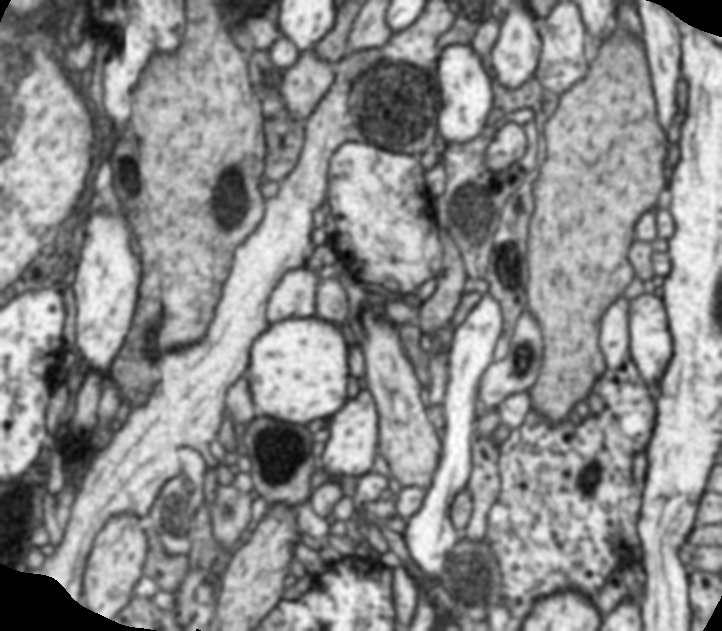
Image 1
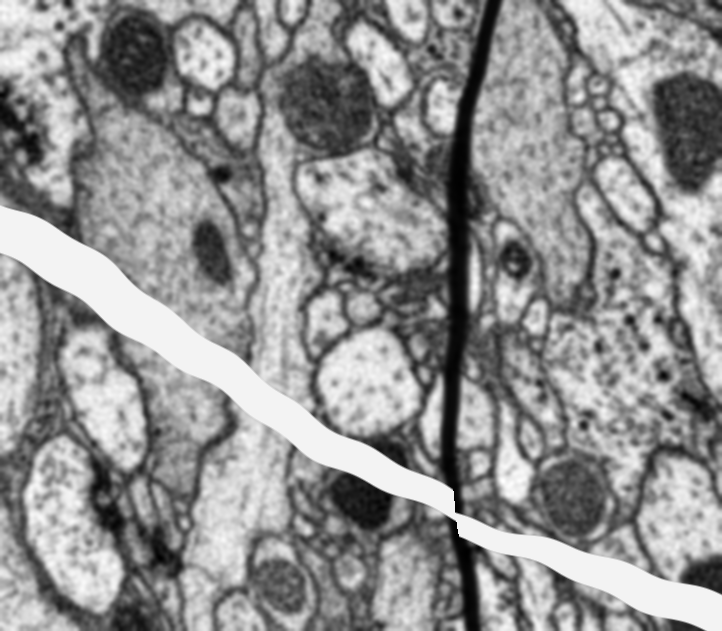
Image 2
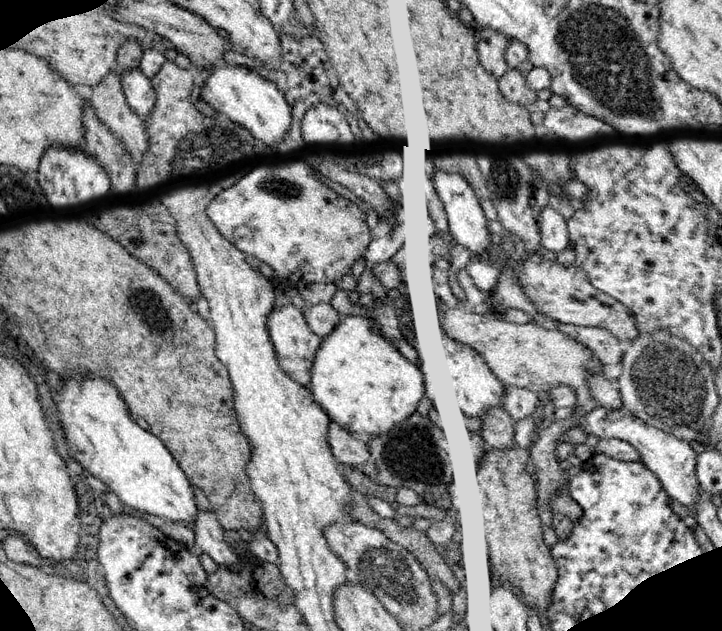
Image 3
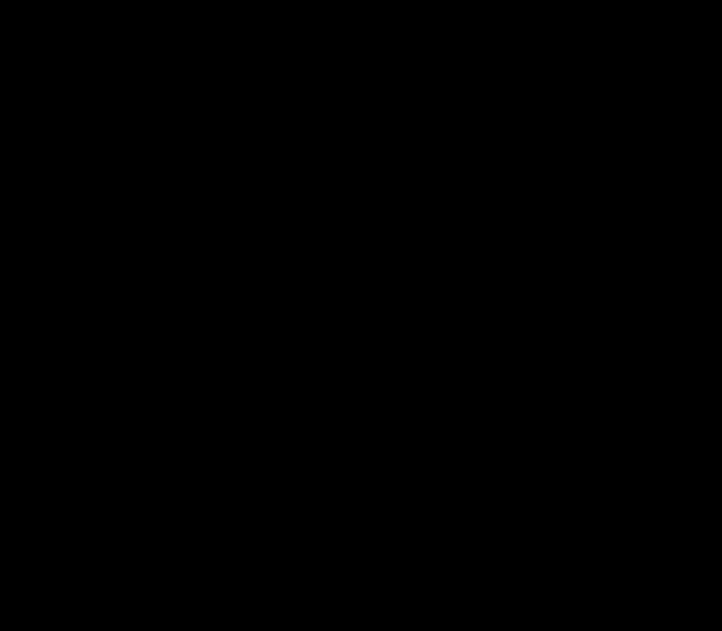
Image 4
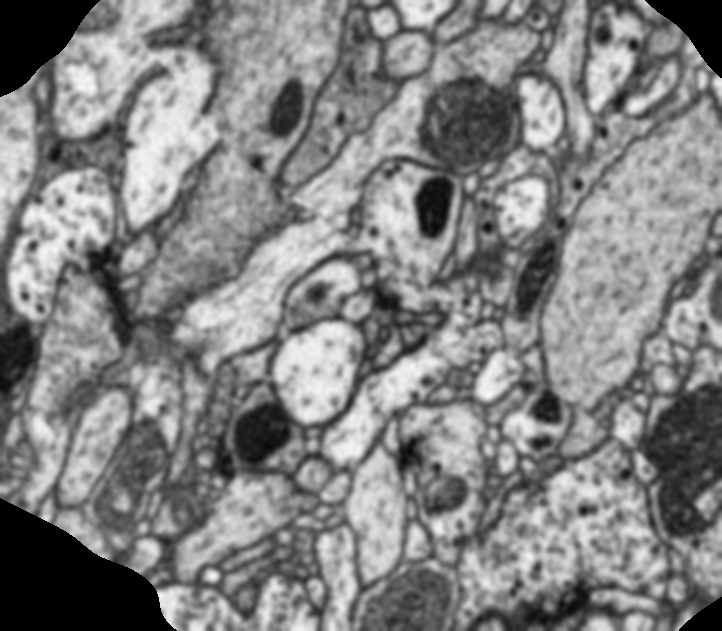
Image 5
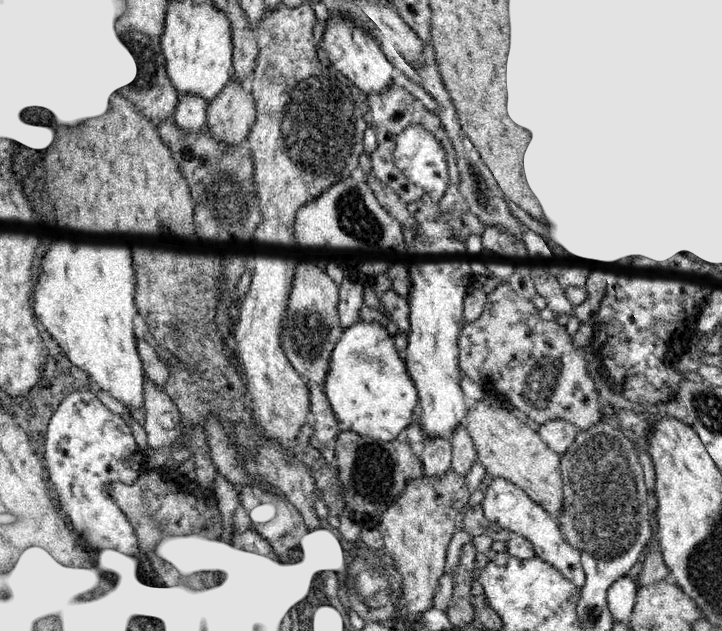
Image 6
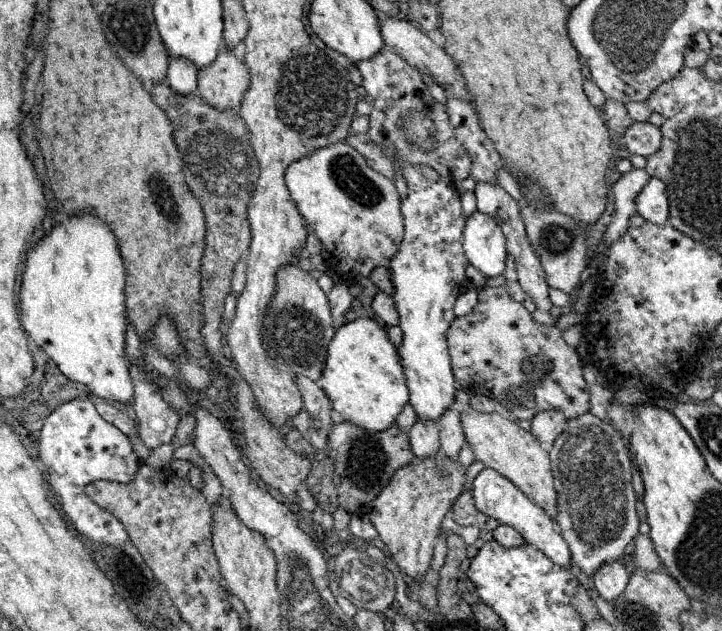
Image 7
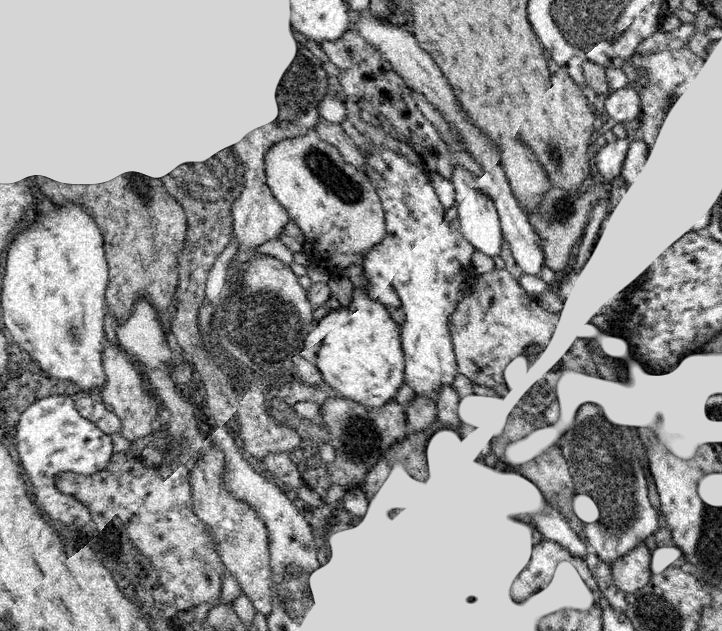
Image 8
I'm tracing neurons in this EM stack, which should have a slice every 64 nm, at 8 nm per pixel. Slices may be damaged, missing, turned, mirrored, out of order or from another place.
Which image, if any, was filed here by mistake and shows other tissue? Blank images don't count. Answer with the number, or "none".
none

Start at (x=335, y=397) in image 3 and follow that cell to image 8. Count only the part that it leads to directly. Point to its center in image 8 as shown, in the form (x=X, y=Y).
(x=359, y=359)

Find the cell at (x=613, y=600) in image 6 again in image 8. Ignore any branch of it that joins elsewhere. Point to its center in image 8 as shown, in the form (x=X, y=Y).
(x=631, y=572)

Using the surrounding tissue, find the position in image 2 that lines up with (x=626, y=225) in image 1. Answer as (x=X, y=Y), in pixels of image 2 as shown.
(x=553, y=109)

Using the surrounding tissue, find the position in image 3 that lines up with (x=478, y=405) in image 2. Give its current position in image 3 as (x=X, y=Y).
(x=537, y=343)

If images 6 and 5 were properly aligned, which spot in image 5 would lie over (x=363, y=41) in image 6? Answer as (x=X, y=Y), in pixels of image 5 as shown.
(x=557, y=94)

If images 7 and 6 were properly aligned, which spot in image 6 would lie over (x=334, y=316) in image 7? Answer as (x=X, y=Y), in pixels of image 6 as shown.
(x=345, y=312)

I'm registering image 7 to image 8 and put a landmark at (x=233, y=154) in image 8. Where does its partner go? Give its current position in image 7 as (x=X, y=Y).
(x=258, y=158)

